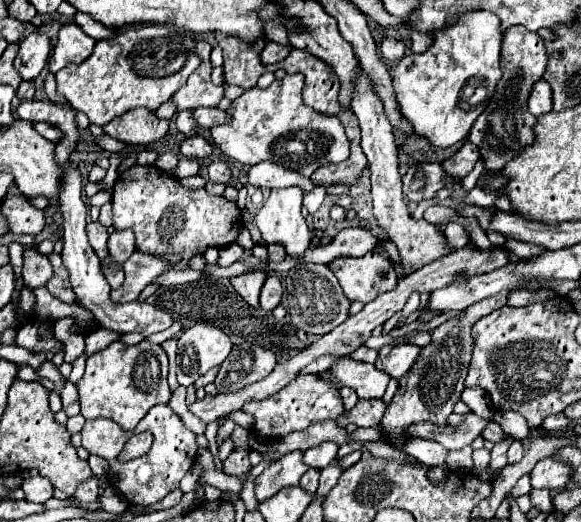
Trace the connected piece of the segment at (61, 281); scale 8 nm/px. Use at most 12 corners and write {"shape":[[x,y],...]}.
{"shape":[[50,253],[54,277],[46,283],[54,297],[72,303],[68,271],[58,253]]}

